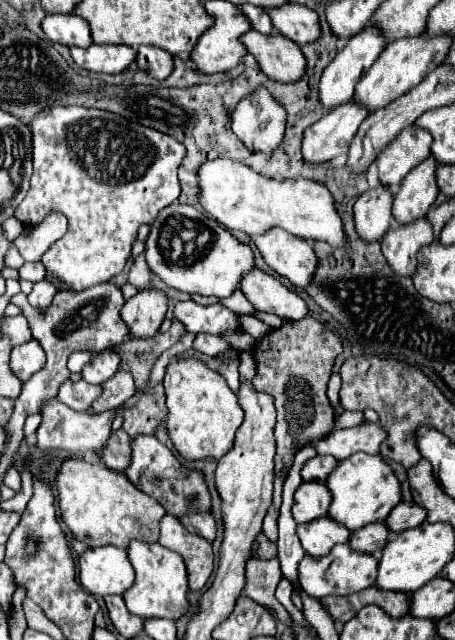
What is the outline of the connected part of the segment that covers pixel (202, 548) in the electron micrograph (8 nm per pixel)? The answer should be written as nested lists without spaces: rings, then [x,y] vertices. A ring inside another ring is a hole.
[[[169,514],[161,518],[159,542],[165,548],[175,550],[183,556],[185,566],[187,566],[189,590],[197,592],[197,590],[205,588],[205,584],[215,568],[215,556],[213,556],[211,544],[207,540],[201,540],[201,536],[193,536],[193,534],[185,532],[181,522]]]

